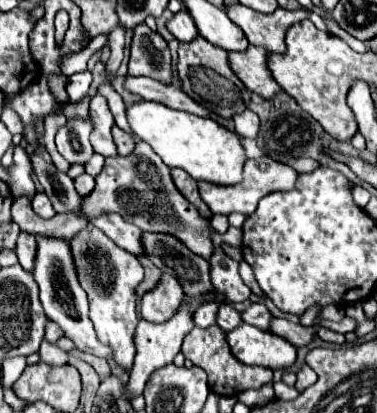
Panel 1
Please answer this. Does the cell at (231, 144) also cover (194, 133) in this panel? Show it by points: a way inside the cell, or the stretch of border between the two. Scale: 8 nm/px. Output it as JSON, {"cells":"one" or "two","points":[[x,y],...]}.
{"cells":"one","points":[[209,146]]}

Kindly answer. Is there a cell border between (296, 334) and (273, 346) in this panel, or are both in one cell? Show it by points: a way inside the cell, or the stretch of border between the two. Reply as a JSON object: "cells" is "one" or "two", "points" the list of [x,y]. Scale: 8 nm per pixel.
{"cells":"two","points":[[268,330],[286,339],[293,347],[297,348]]}

